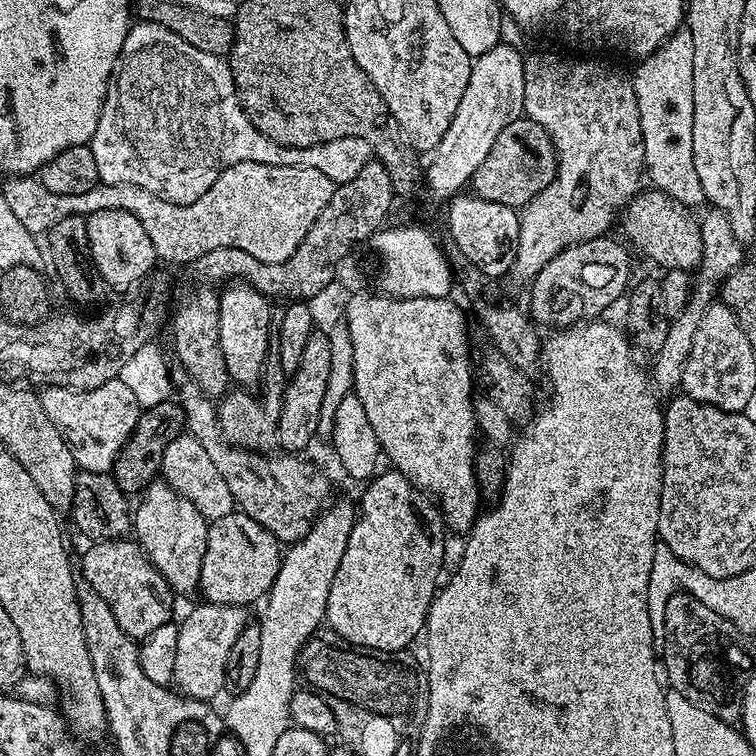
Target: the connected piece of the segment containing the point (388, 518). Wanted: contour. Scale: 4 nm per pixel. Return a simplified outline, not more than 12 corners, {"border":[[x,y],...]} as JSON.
{"border":[[400,472],[363,485],[324,619],[396,654],[423,633],[446,525]]}

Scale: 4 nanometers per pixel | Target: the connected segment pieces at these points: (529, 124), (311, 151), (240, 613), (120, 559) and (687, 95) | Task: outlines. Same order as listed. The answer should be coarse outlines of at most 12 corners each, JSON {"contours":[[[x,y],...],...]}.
{"contours":[[[538,122],[505,127],[473,174],[475,195],[517,210],[556,176]],[[224,72],[220,140],[236,140],[224,164],[296,164],[350,182],[373,159],[362,138],[287,148],[266,138],[242,110]],[[200,604],[179,623],[173,681],[210,702],[249,623],[243,605]],[[101,539],[83,583],[143,642],[173,619],[172,587],[135,539]],[[681,26],[631,77],[647,179],[705,203],[694,170],[694,38]]]}

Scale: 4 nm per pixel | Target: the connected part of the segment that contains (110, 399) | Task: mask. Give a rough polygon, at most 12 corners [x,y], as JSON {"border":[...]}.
{"border":[[119,378],[39,393],[77,469],[111,473],[142,411]]}

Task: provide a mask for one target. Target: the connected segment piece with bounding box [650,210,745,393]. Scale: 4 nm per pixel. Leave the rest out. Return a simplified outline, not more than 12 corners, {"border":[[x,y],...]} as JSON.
{"border":[[699,217],[700,263],[688,305],[669,323],[650,380],[680,383],[702,314],[745,252],[730,218]]}

